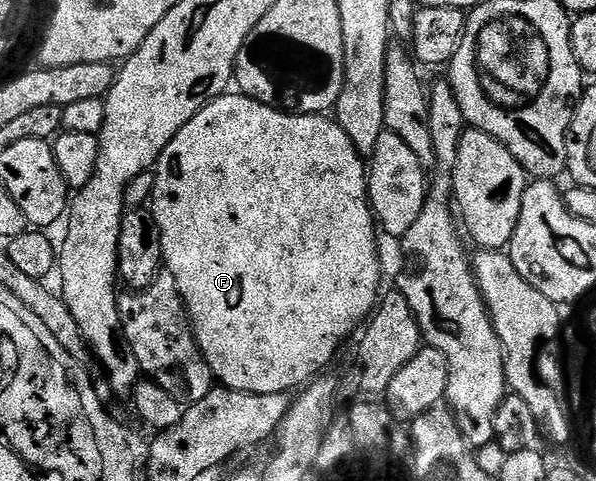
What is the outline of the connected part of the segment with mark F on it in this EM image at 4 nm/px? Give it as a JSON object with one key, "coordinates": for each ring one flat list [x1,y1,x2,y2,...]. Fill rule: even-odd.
{"coordinates":[[227,92,218,98,214,98,208,106,201,108,201,112,197,112,197,116,193,116,193,120,189,120,189,124,185,124,185,128,181,128,181,132,177,132,177,136,173,136,173,140,169,140,165,152,161,152,158,162,153,167,155,187,151,193,149,211,152,217,155,218,157,228,160,230,161,248,163,249,162,265,173,276,173,280,177,280,177,288,183,297,183,306,187,309,187,316,191,320,191,329,195,331,195,339,199,345,199,350,203,354,203,359,209,364,212,375,218,381,220,378,223,381,220,383,229,390,253,392,254,394,285,394,310,383,322,371,319,369,330,362,331,356,338,350,339,345,355,329,358,331,370,319,381,297,381,289,379,290,381,255,378,246,377,223,374,214,371,212,371,199,367,196,367,171,369,166,364,155,360,154,353,144,353,140,349,140,349,136,345,136,345,128,341,128,338,122,330,117,321,114,293,114,286,110,261,104,255,98,249,98,242,92,231,93]]}

